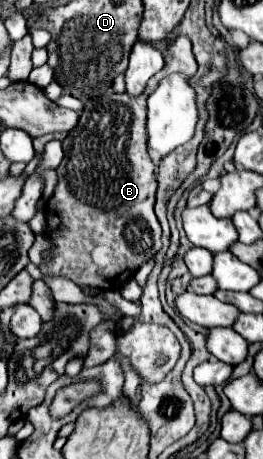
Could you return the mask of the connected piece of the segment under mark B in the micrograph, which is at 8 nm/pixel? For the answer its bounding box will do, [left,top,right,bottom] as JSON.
[41,36,197,292]

